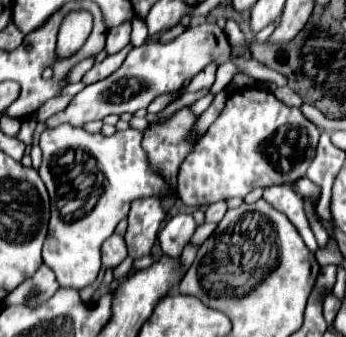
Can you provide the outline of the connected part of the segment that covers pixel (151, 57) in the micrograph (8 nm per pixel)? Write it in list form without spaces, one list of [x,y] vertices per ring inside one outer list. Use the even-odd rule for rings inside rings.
[[[200,23],[194,27],[188,27],[180,37],[176,37],[170,43],[150,41],[140,47],[134,47],[122,67],[114,71],[110,77],[88,85],[84,91],[80,91],[74,101],[60,113],[52,115],[46,125],[58,127],[62,123],[70,123],[74,127],[82,127],[88,121],[104,119],[110,113],[122,115],[122,113],[134,113],[138,109],[144,109],[162,93],[178,91],[186,79],[192,79],[196,73],[200,73],[206,65],[212,61],[218,61],[218,65],[226,61],[234,61],[230,57],[230,43],[226,39],[226,33],[216,23]]]

